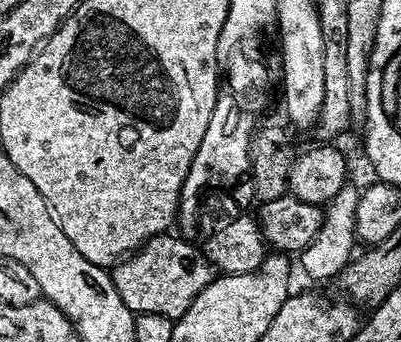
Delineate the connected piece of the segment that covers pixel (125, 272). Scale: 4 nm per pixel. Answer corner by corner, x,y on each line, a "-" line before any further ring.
167,232
149,238
137,250
127,254
113,267
112,277
116,292
120,292
120,300
124,300
135,315
155,314
177,320
188,312
198,293
214,281
216,271
199,247
197,250
192,243
177,238
174,232

